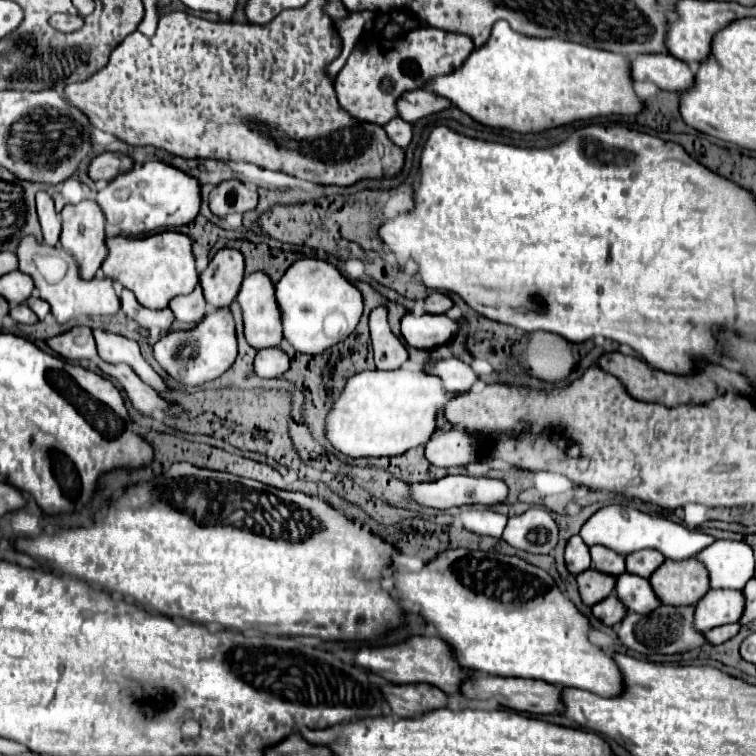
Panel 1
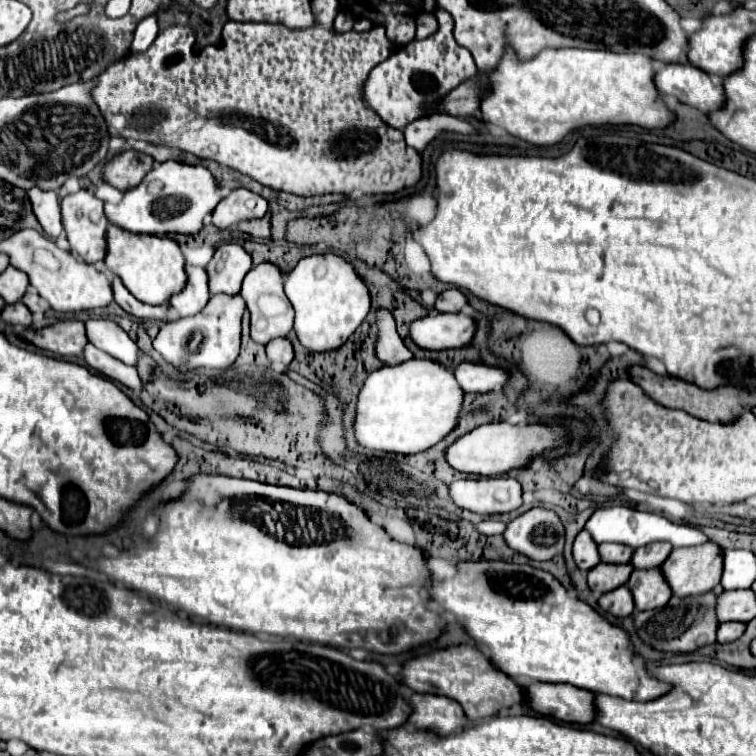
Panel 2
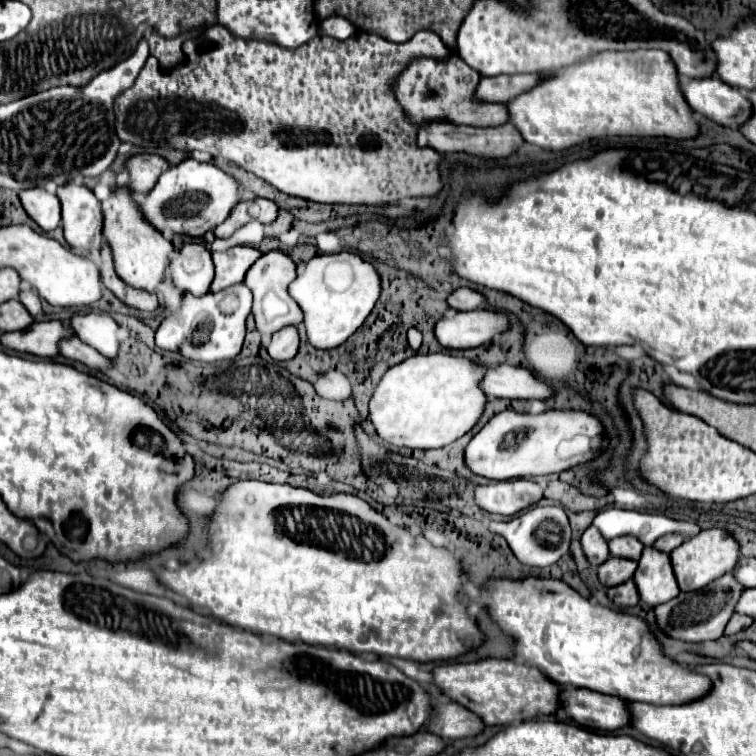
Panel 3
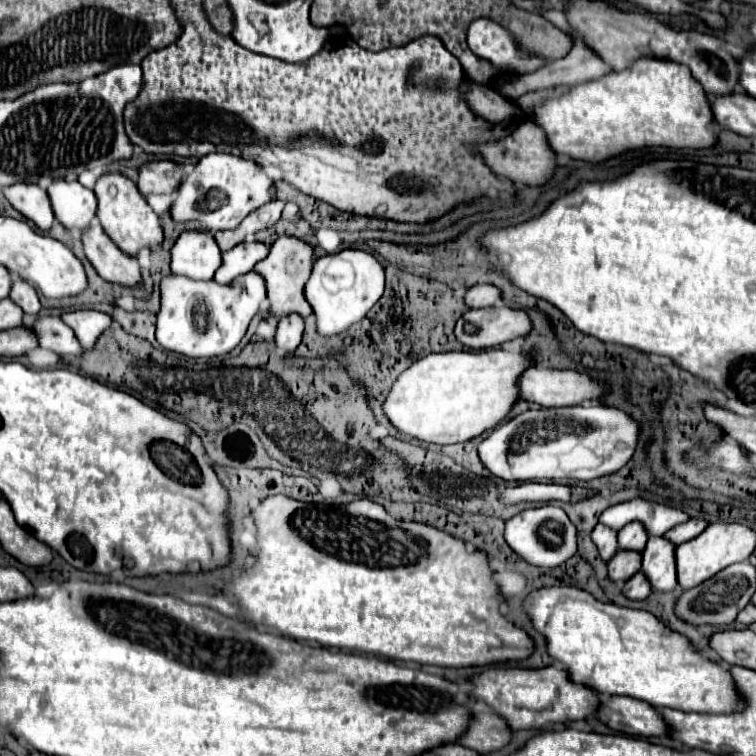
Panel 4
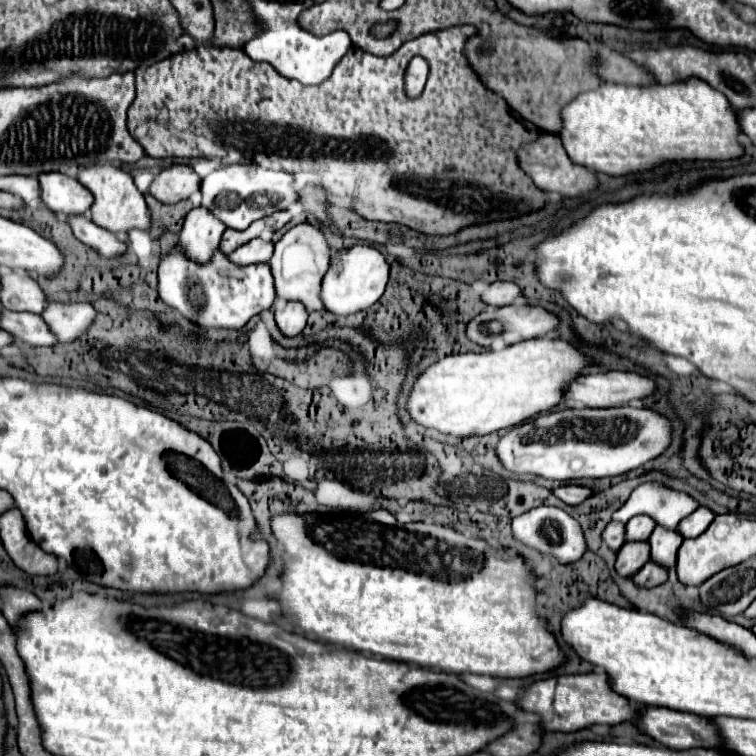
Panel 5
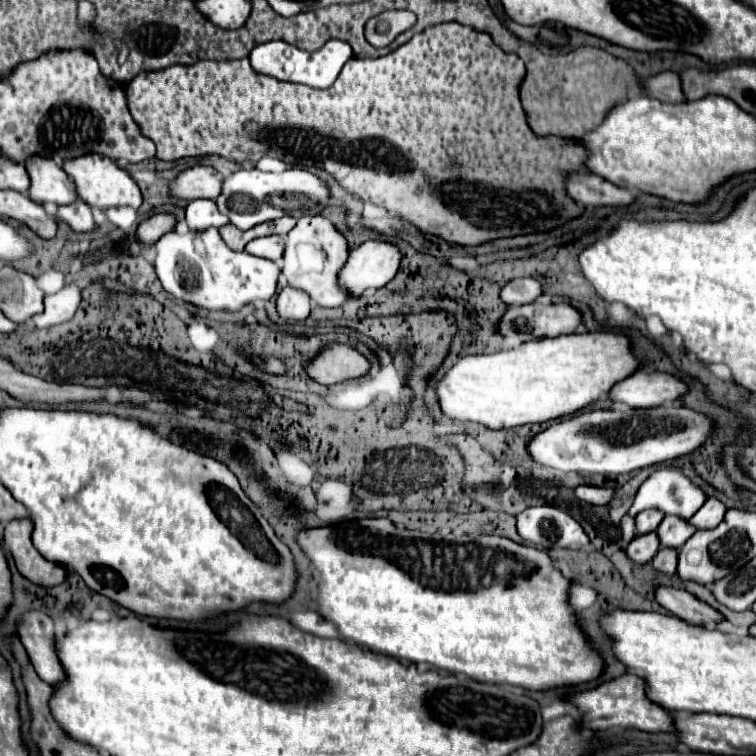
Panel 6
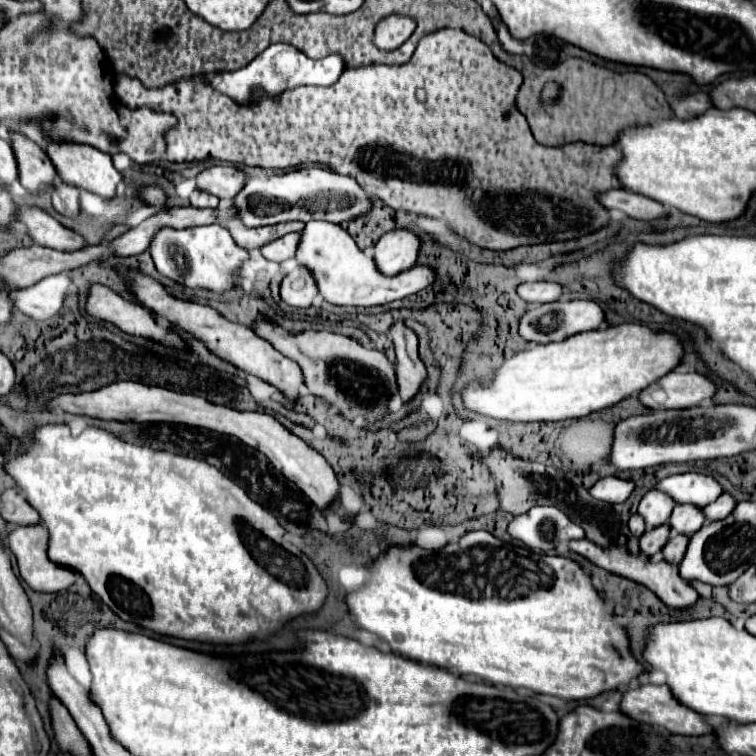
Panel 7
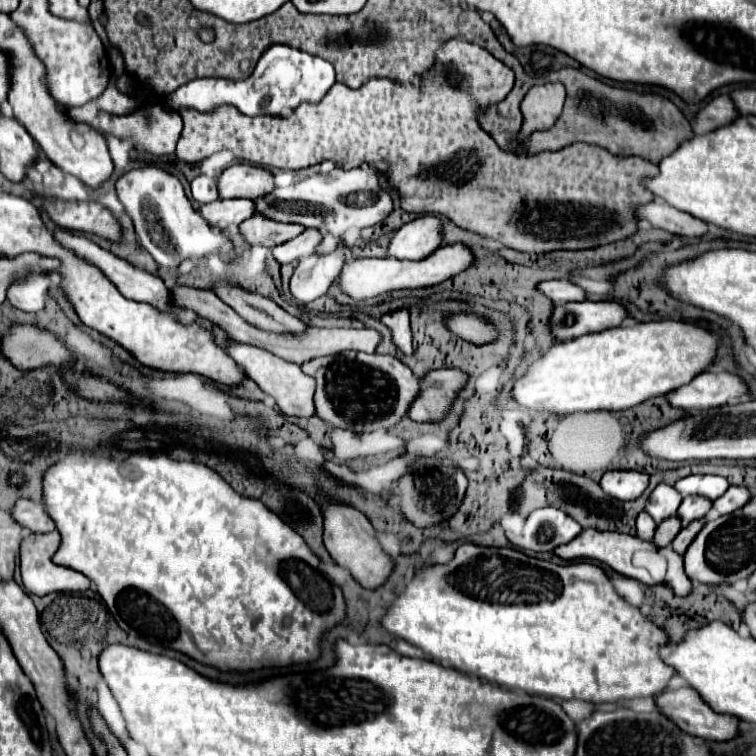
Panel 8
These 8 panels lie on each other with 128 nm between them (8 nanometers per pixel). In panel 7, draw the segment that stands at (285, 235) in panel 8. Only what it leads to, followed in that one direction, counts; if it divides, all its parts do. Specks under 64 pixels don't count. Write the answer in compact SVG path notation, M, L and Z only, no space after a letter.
M234 218L226 224L226 228L230 230L230 234L238 246L250 250L250 248L260 248L268 242L274 242L276 238L282 238L284 234L300 232L304 228L304 222L282 222L282 224L274 224L274 226L248 228L238 218Z

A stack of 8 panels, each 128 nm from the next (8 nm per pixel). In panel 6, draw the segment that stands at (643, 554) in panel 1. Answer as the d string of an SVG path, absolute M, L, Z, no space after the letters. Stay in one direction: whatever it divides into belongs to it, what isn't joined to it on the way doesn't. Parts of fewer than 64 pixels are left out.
M708 498L706 504L690 518L690 522L696 528L716 528L722 522L724 512L726 512L726 506L720 500Z

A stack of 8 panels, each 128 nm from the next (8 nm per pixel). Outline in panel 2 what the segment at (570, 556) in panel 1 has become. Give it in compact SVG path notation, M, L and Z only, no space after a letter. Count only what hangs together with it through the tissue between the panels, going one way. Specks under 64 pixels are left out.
M582 530L574 540L574 560L580 570L592 570L596 564L600 564L598 544L590 536L588 530Z

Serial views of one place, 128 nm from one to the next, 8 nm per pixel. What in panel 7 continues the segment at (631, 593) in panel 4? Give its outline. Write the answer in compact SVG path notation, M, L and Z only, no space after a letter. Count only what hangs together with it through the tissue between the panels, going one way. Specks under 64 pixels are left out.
M674 534L670 538L670 542L664 546L662 554L664 554L664 560L672 562L672 564L680 564L682 558L684 558L684 552L686 552L686 546L688 546L688 536L686 534Z

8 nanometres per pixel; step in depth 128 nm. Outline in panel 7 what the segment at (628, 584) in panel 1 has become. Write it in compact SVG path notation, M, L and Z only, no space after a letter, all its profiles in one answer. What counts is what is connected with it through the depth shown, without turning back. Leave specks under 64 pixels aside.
M678 504L670 516L672 532L678 532L678 534L692 536L696 530L702 528L704 522L706 522L706 516L704 516L702 508L694 506L694 504Z

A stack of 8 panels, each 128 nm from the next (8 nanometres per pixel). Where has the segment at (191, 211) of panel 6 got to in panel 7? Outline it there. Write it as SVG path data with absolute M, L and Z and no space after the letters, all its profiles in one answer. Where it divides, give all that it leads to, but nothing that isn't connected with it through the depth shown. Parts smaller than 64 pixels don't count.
M194 190L194 192L190 194L190 204L196 206L196 208L216 208L216 206L218 206L218 198L214 198L214 196L208 194L208 192Z

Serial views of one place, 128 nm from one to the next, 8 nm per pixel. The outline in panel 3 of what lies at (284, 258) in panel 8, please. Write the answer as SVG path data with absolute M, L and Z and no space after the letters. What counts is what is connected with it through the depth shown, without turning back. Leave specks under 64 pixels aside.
M232 246L226 252L214 252L212 258L216 266L216 276L210 290L218 292L238 282L244 282L244 274L260 256L262 252L252 246Z

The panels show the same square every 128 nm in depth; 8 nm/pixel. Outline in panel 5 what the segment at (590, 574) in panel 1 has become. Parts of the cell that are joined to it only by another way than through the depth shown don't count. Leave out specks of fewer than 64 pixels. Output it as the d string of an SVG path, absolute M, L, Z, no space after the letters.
M626 542L618 550L616 572L624 576L634 576L646 562L650 560L650 544L648 542Z

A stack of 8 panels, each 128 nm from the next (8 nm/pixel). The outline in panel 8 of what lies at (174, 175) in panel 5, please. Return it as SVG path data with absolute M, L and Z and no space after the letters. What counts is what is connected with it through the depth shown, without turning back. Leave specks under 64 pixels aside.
M234 164L218 178L220 198L262 198L274 190L274 180L268 168Z

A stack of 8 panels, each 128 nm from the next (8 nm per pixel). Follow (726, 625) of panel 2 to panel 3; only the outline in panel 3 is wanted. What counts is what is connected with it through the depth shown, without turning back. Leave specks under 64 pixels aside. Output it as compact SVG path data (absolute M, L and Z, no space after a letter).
M734 614L734 618L730 618L730 622L728 622L724 634L736 634L736 632L748 628L752 622L754 622L752 616L746 616L746 614Z

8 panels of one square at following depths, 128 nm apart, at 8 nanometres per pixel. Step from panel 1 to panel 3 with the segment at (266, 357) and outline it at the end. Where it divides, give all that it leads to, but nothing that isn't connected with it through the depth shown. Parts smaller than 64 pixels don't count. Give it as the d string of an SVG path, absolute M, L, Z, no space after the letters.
M286 326L284 330L278 330L270 344L268 344L268 354L274 360L290 360L296 356L300 346L300 338L298 338L298 330L296 326Z

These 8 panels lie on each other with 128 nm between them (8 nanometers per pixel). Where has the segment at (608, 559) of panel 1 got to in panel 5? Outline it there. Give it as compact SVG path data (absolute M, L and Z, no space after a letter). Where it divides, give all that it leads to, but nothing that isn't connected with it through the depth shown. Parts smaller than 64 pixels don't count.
M634 516L626 524L626 540L648 540L656 522L650 516Z

